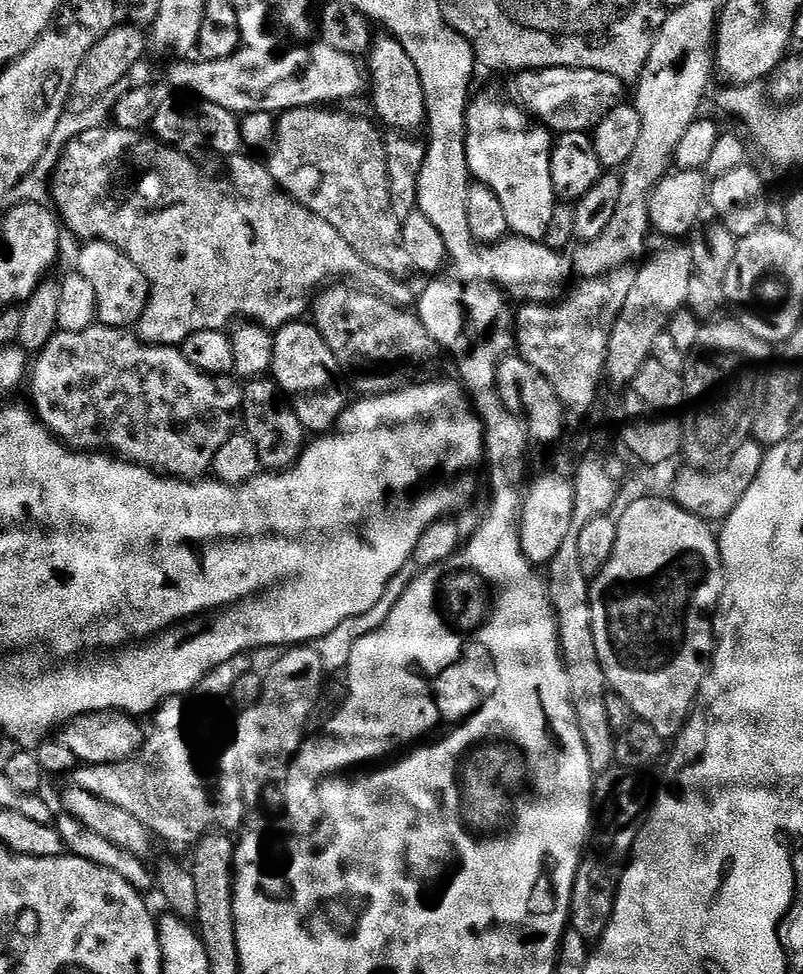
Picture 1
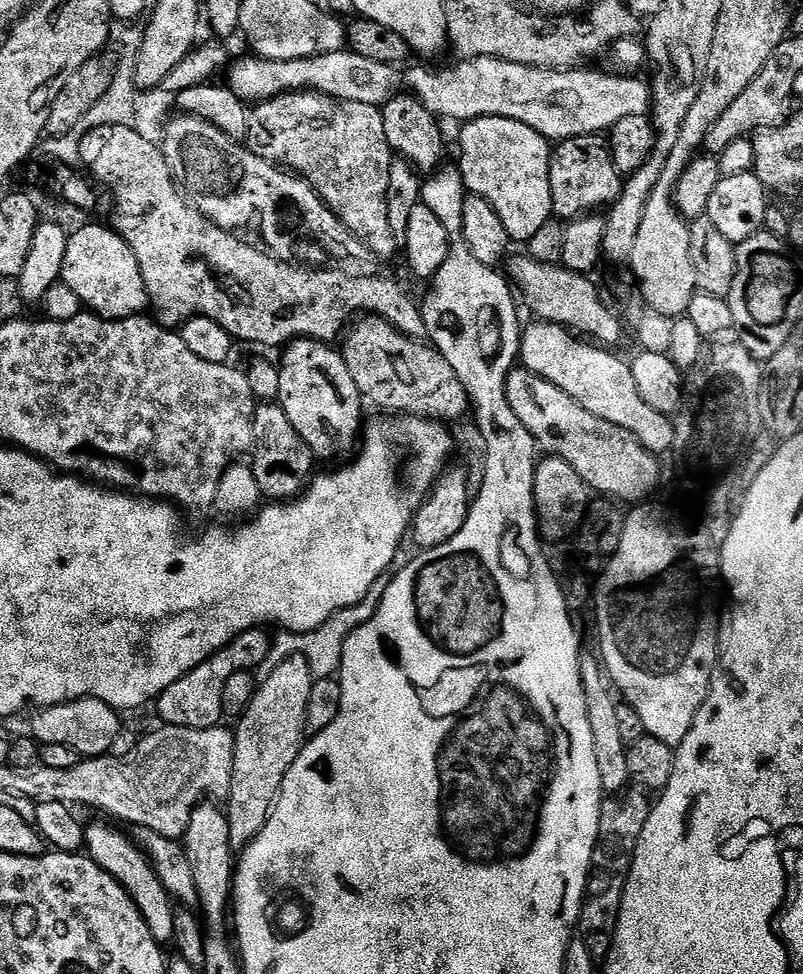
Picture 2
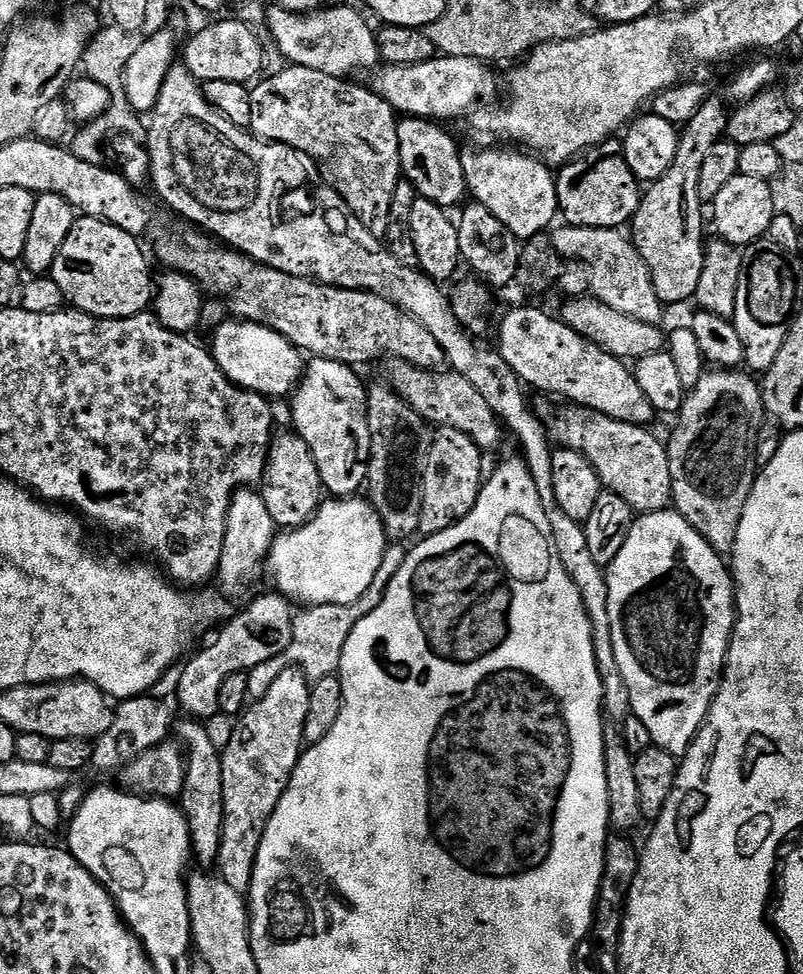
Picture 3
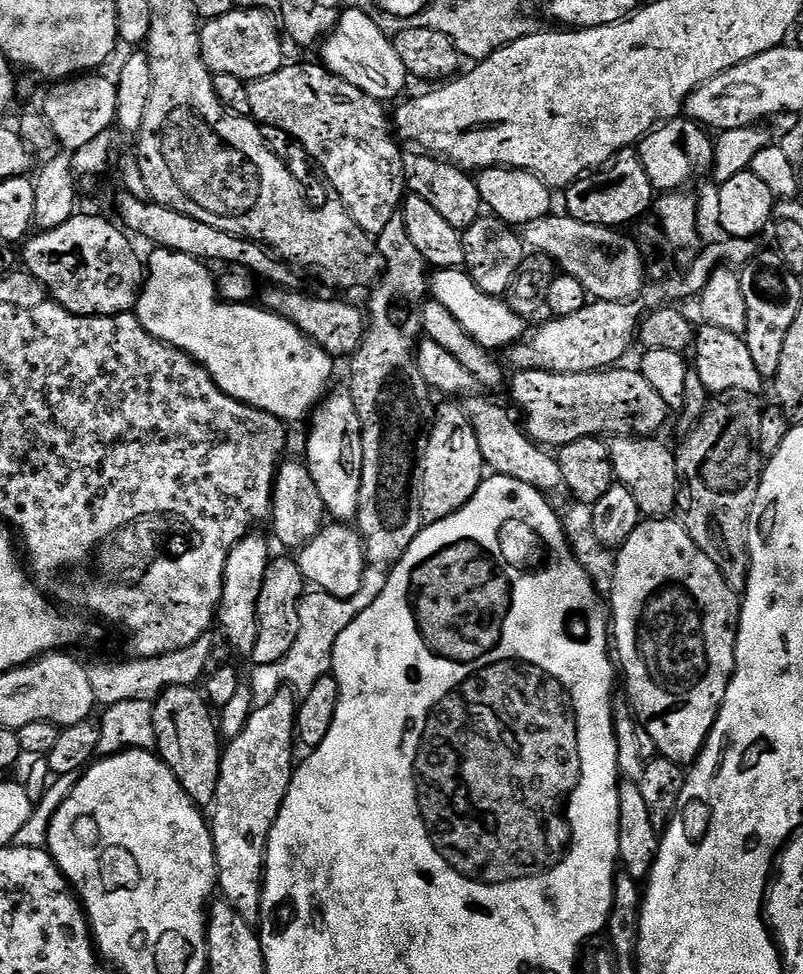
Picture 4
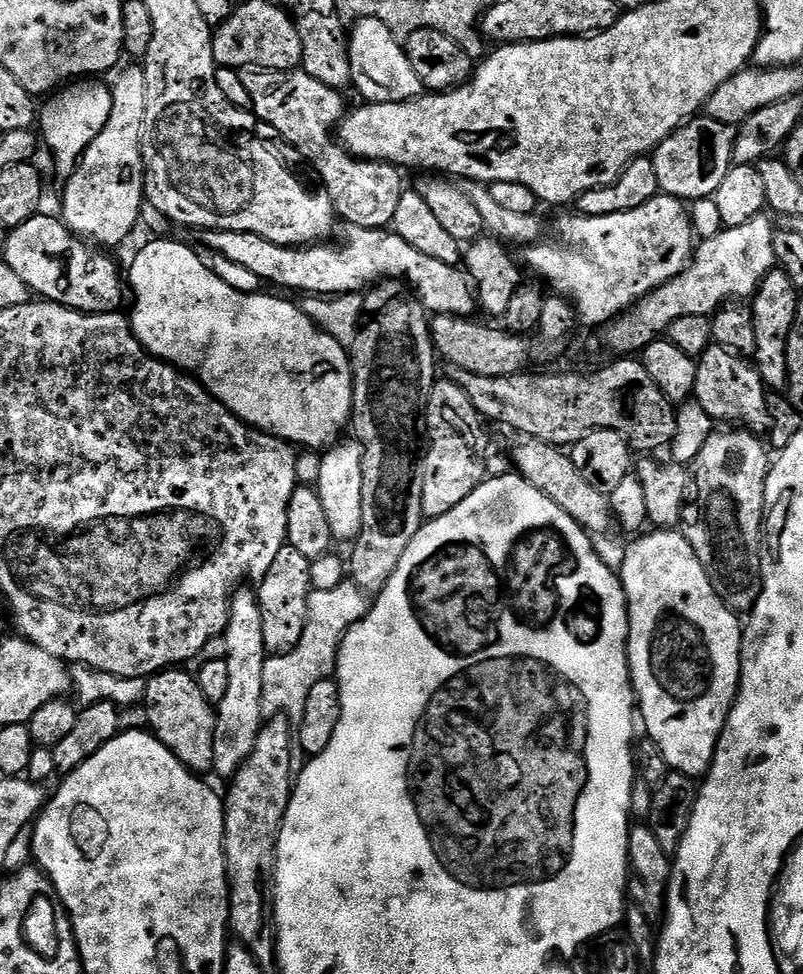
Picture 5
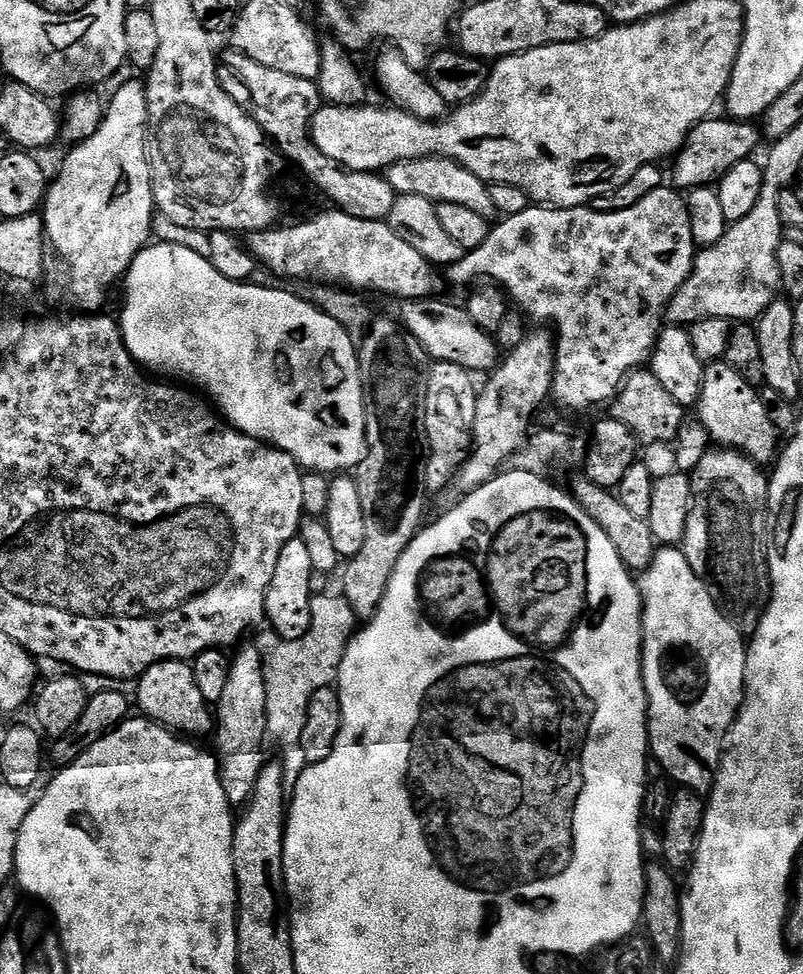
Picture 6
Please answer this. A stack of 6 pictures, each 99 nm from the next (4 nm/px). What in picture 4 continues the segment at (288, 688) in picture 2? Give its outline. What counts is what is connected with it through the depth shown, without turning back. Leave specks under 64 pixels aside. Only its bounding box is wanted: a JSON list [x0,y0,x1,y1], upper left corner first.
[210,690,298,926]

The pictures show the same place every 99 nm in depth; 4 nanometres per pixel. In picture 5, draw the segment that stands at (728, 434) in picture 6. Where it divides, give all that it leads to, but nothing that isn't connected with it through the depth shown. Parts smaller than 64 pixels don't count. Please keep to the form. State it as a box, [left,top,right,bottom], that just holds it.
[694,343,772,434]

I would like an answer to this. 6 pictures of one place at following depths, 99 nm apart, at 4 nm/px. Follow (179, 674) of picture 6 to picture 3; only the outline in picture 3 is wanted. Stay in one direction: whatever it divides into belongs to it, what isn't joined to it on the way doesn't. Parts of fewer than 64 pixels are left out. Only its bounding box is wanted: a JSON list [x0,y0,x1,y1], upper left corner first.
[174,718,224,866]

